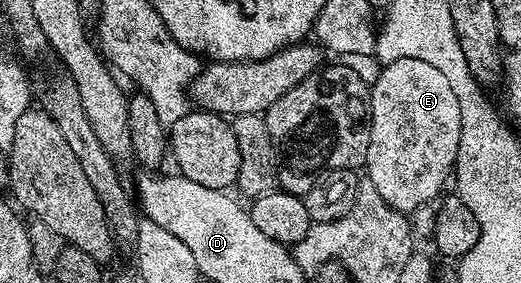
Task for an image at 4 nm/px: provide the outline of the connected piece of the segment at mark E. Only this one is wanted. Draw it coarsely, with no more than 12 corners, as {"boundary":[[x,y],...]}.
{"boundary":[[388,62],[369,90],[367,179],[413,215],[457,163],[439,67]]}

